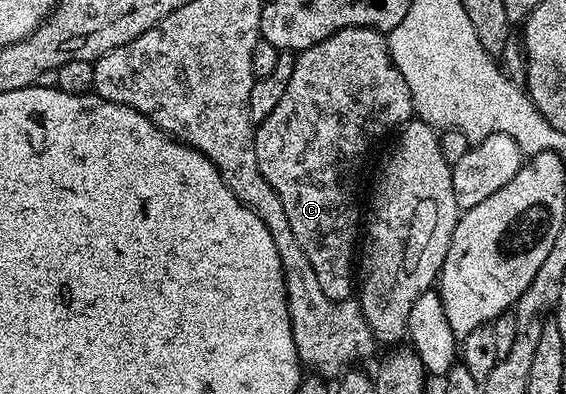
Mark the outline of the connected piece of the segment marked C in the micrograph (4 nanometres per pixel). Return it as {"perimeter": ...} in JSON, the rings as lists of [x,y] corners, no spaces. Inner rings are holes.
{"perimeter":[[[338,28],[337,31],[326,36],[321,42],[302,49],[296,56],[299,57],[296,58],[295,65],[291,68],[291,76],[286,77],[287,85],[281,94],[281,102],[277,102],[277,106],[273,108],[273,114],[269,114],[269,118],[262,121],[254,129],[255,161],[265,178],[265,182],[269,182],[269,186],[277,194],[281,206],[285,208],[285,218],[289,220],[289,230],[293,230],[293,238],[297,240],[297,246],[303,252],[306,267],[307,264],[311,267],[312,273],[310,272],[310,275],[313,277],[314,283],[323,291],[327,302],[342,302],[352,299],[353,296],[351,259],[355,256],[355,212],[351,209],[351,203],[354,202],[355,195],[359,192],[359,180],[351,175],[358,170],[363,155],[370,150],[371,143],[378,136],[385,135],[390,128],[396,127],[395,129],[398,129],[404,122],[412,119],[411,95],[405,78],[401,78],[397,66],[391,61],[391,50],[387,46],[387,36],[374,28]]]}

